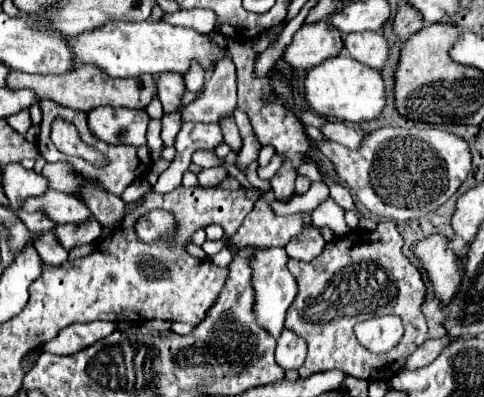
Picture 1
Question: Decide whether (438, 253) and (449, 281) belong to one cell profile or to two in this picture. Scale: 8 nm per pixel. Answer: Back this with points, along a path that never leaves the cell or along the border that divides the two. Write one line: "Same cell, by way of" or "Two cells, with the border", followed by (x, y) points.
Same cell, by way of (436, 269)

